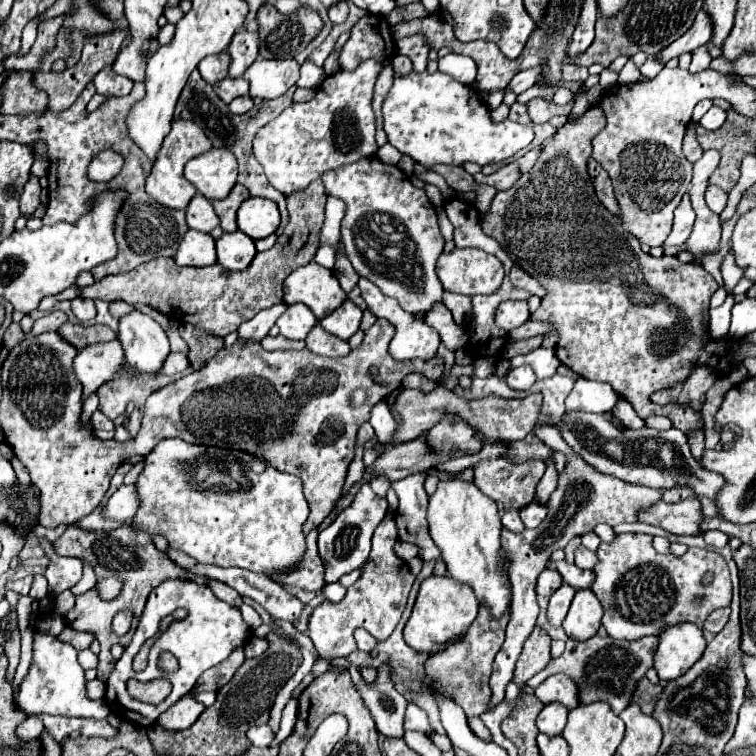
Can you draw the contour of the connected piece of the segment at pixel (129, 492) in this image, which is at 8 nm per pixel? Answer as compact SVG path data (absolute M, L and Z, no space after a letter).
M122 485L106 505L106 517L114 517L118 521L130 521L140 507L138 493L134 485Z

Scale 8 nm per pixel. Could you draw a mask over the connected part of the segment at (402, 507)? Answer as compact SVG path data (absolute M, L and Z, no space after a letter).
M424 473L404 477L392 483L398 495L398 509L396 509L396 527L398 539L418 545L422 561L436 561L440 557L440 549L434 545L432 537L428 535L428 521L426 521L426 507L428 495L424 491Z

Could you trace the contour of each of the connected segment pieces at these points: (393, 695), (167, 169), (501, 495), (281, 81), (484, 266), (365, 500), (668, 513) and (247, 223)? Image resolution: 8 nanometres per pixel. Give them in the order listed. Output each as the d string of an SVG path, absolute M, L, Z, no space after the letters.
M335 658L330 665L345 665L348 673L352 675L352 681L356 689L360 691L362 699L366 701L366 707L370 709L378 731L384 737L402 737L404 735L404 711L406 711L406 699L394 689L388 677L388 669L382 667L378 671L378 681L374 685L368 685L356 667L349 665L345 658Z
M174 119L172 121L172 131L166 135L166 139L164 139L164 143L162 143L162 147L156 155L152 173L146 179L146 193L152 195L160 205L166 205L170 209L186 209L190 199L196 195L196 189L190 181L186 181L184 165L192 157L196 157L200 153L206 153L210 147L212 147L212 141L202 133L202 129L194 121Z
M494 459L494 461L478 461L472 469L474 469L474 485L482 493L486 493L496 503L502 503L506 509L522 509L534 501L534 491L546 471L546 465L542 465L542 461L526 461L522 465L510 465L506 459Z
M258 59L244 73L244 79L250 83L250 97L260 99L276 99L284 95L292 85L296 85L298 77L300 65L294 59Z
M454 247L450 253L440 253L440 257L436 261L436 275L438 275L444 291L474 297L474 295L490 295L490 293L498 291L498 287L502 285L502 279L504 279L504 269L498 259L494 259L492 255L488 255L480 249Z
M362 485L356 491L352 503L336 517L336 521L330 527L326 527L318 535L318 549L326 567L326 581L338 581L342 575L362 567L368 561L372 533L378 527L378 523L384 519L386 509L388 509L388 501L384 497L378 497L370 489L370 485Z
M696 497L684 499L674 505L658 501L656 505L650 505L648 509L642 509L638 513L640 523L658 525L674 535L698 535L702 519L704 517L700 511L700 501Z
M250 197L238 209L238 229L252 239L272 235L280 225L280 213L274 201L264 197Z

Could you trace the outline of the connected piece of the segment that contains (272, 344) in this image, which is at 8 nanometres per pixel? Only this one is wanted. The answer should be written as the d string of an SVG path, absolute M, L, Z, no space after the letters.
M266 337L262 341L264 349L270 349L270 351L276 351L276 349L304 349L304 341L290 341L286 337Z

